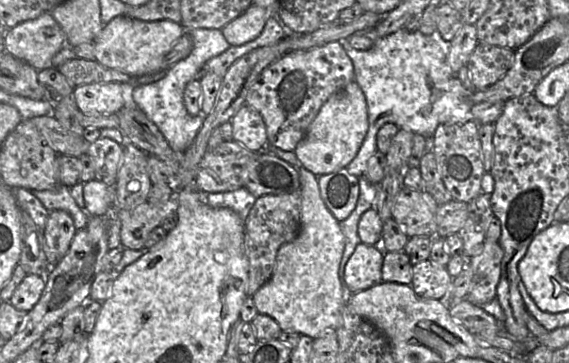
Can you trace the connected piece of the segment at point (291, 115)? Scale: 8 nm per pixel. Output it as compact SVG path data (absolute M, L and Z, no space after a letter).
M332 41L309 50L287 53L267 66L248 90L245 105L251 106L261 114L270 144L284 151L294 152L323 104L352 81L355 81L353 63L341 42Z

